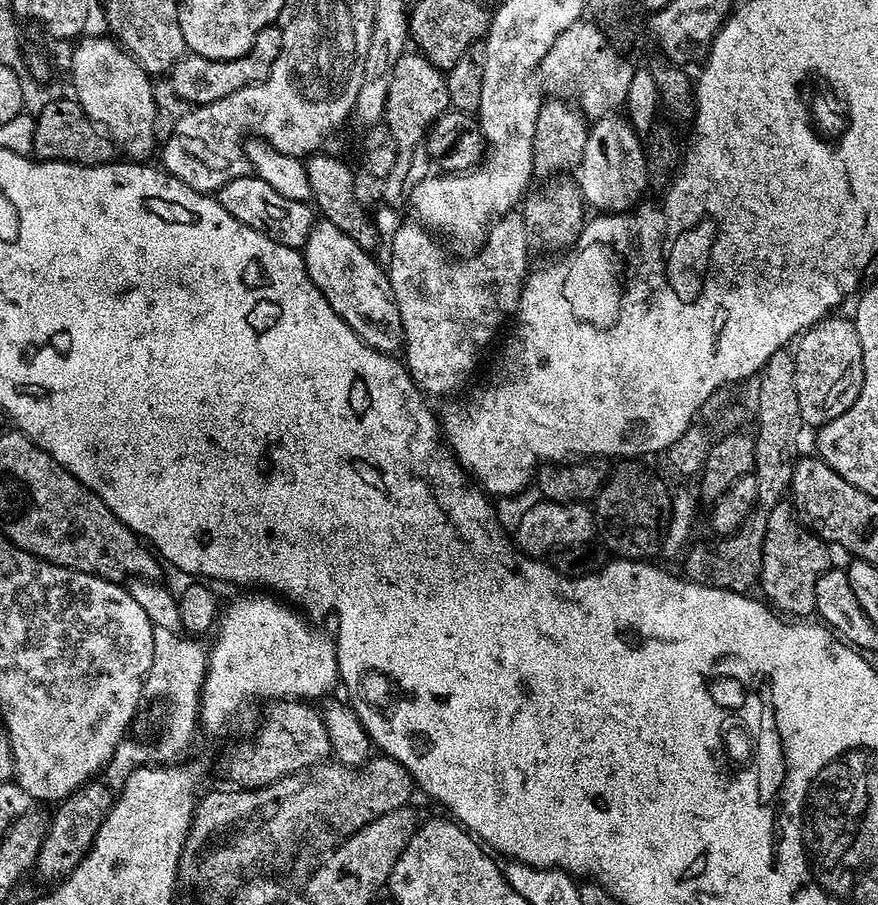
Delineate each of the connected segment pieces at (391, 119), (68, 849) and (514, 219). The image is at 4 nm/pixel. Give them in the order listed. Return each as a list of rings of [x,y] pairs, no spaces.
[[[408,50],[402,58],[398,58],[398,66],[394,66],[392,77],[388,83],[388,93],[386,94],[386,106],[384,107],[383,123],[387,124],[390,134],[394,134],[396,143],[396,157],[394,166],[388,176],[383,177],[384,200],[392,208],[400,208],[409,203],[412,199],[412,187],[418,182],[422,182],[430,174],[428,168],[428,152],[424,149],[424,135],[428,132],[428,127],[443,114],[446,109],[446,84],[441,73],[432,67],[431,59],[420,55],[419,51]]]
[[[100,783],[86,784],[67,800],[59,801],[57,808],[60,809],[50,816],[48,832],[44,836],[40,853],[34,865],[37,873],[40,871],[44,876],[56,876],[55,878],[67,876],[69,872],[74,871],[80,865],[84,855],[96,843],[98,830],[114,803],[114,792]]]
[[[505,214],[491,225],[492,249],[488,252],[488,264],[484,260],[468,260],[472,258],[444,260],[444,252],[431,240],[433,237],[419,223],[411,223],[402,225],[393,234],[392,257],[386,263],[392,297],[396,299],[400,325],[404,328],[402,356],[412,373],[412,381],[421,392],[429,397],[444,396],[454,391],[475,370],[480,351],[496,336],[496,327],[503,322],[504,316],[511,317],[515,313],[530,266],[526,262],[530,237],[524,229],[523,215]]]

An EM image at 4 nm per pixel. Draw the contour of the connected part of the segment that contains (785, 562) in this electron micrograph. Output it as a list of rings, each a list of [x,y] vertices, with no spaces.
[[[779,502],[769,515],[765,542],[761,548],[758,588],[764,591],[763,599],[777,613],[787,614],[792,618],[807,617],[804,616],[807,612],[815,613],[818,578],[830,567],[828,551],[830,551],[829,545],[815,532],[805,527],[787,503]]]

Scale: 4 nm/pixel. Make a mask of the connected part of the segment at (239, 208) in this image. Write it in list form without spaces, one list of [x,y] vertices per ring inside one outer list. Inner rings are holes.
[[[255,174],[239,176],[226,182],[220,187],[219,192],[215,193],[215,198],[231,216],[238,218],[238,222],[256,228],[260,232],[267,232],[281,244],[297,250],[303,249],[314,223],[313,209],[305,201],[282,198],[282,194],[274,190],[274,186],[262,182],[262,178],[258,178]]]

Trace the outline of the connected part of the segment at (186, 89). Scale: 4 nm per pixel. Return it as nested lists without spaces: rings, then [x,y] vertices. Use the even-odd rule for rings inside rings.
[[[269,26],[256,35],[251,50],[244,56],[230,58],[229,60],[215,60],[198,55],[197,52],[188,52],[180,57],[170,69],[172,88],[184,100],[189,100],[189,105],[199,106],[218,102],[234,90],[242,90],[251,84],[259,84],[270,74],[278,54],[282,50],[282,31],[279,27]]]

